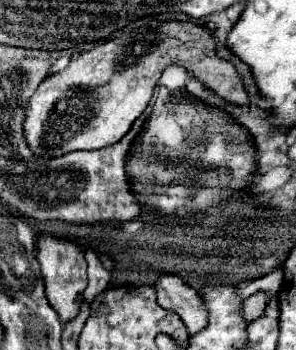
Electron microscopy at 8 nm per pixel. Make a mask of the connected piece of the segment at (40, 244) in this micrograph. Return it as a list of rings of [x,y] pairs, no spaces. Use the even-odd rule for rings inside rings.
[[[41,236],[37,240],[37,260],[41,264],[41,274],[45,280],[45,292],[49,304],[59,314],[59,320],[67,324],[79,314],[79,306],[83,302],[83,290],[87,288],[87,262],[83,258],[83,250],[69,240],[59,240],[53,236]]]

